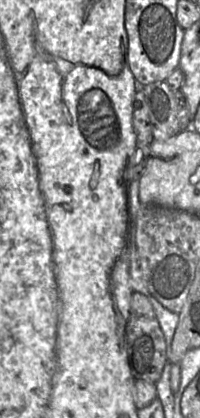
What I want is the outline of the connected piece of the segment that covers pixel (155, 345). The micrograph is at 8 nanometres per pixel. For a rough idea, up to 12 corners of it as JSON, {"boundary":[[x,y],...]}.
{"boundary":[[132,294],[126,335],[133,378],[157,383],[166,340],[152,304]]}

